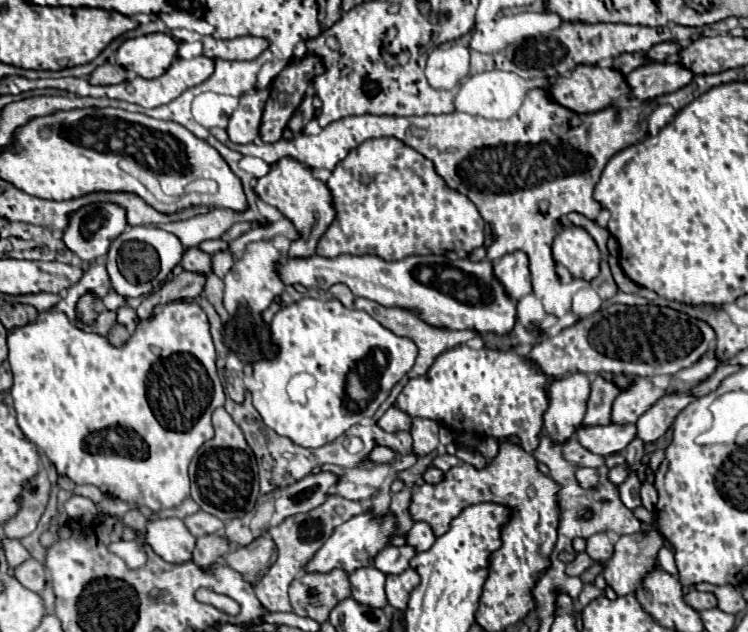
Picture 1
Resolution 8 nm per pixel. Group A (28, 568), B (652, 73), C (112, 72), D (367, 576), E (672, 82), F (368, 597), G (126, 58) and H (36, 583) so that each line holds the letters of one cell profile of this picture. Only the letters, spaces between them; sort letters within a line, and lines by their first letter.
A H
B E
C
D F
G

